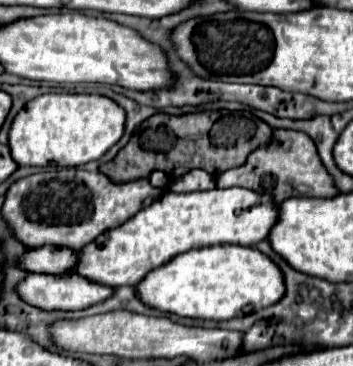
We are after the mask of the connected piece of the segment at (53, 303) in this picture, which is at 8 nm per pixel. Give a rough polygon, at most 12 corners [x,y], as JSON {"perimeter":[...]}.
{"perimeter":[[32,273],[16,285],[24,303],[76,311],[114,289],[76,273]]}

